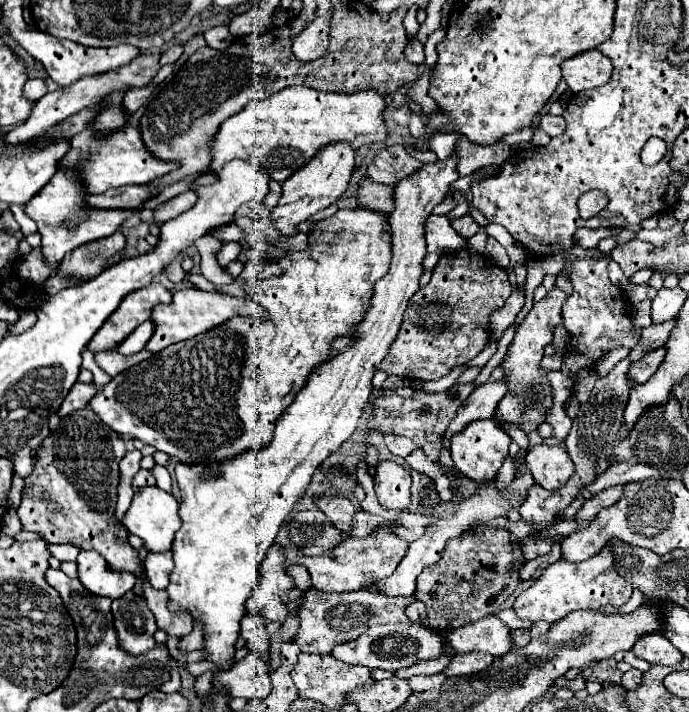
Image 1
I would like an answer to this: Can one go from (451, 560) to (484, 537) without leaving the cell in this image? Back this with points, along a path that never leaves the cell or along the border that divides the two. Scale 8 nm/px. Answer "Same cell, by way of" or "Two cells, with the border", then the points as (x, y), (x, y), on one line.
Same cell, by way of (461, 552)

